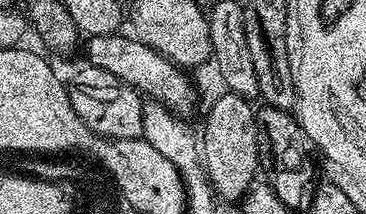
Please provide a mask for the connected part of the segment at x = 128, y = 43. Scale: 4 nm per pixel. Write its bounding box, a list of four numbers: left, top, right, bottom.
[87,32,196,116]

